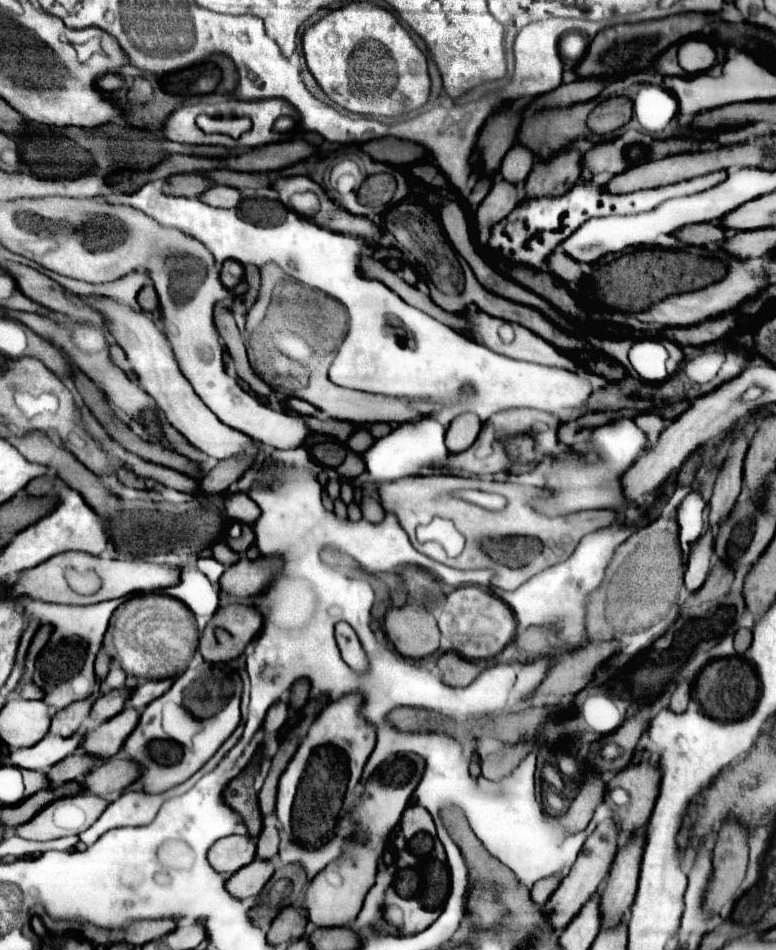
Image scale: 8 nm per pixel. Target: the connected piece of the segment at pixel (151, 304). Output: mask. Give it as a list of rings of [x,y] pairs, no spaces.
[[[145,286],[145,288],[141,288],[141,292],[137,294],[137,302],[139,302],[139,306],[141,306],[145,312],[153,312],[153,310],[159,306],[155,288],[153,288],[153,286]]]

